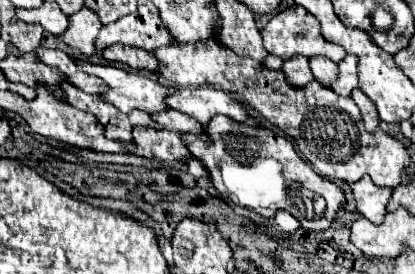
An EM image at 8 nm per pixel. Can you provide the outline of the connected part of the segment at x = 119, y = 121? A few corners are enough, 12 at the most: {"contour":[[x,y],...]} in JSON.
{"contour":[[65,82],[67,102],[91,112],[105,136],[131,142],[135,126],[159,128],[143,110],[119,112],[101,96],[91,96]]}

